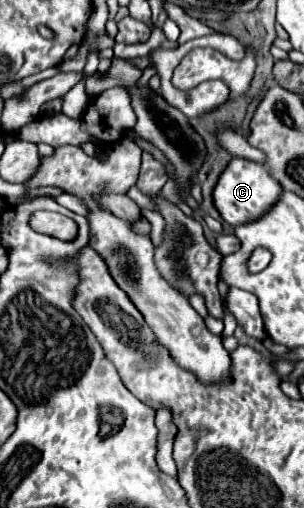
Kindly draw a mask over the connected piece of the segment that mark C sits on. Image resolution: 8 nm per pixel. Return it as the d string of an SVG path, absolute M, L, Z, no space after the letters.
M232 158L224 172L218 176L218 182L212 190L212 200L222 220L230 226L236 226L262 216L278 200L280 192L280 184L268 174L268 170L262 164L244 158Z

